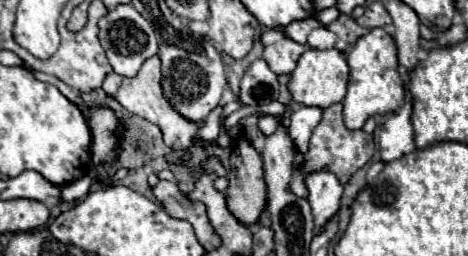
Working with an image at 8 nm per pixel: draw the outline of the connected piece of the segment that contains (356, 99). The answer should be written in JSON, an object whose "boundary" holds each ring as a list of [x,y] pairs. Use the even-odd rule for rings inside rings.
{"boundary":[[[372,28],[366,36],[362,36],[350,48],[346,62],[350,68],[350,76],[348,76],[348,92],[342,104],[344,104],[344,124],[350,130],[360,130],[368,118],[396,112],[404,106],[406,90],[404,90],[404,80],[398,72],[398,50],[394,40],[382,28]]]}

